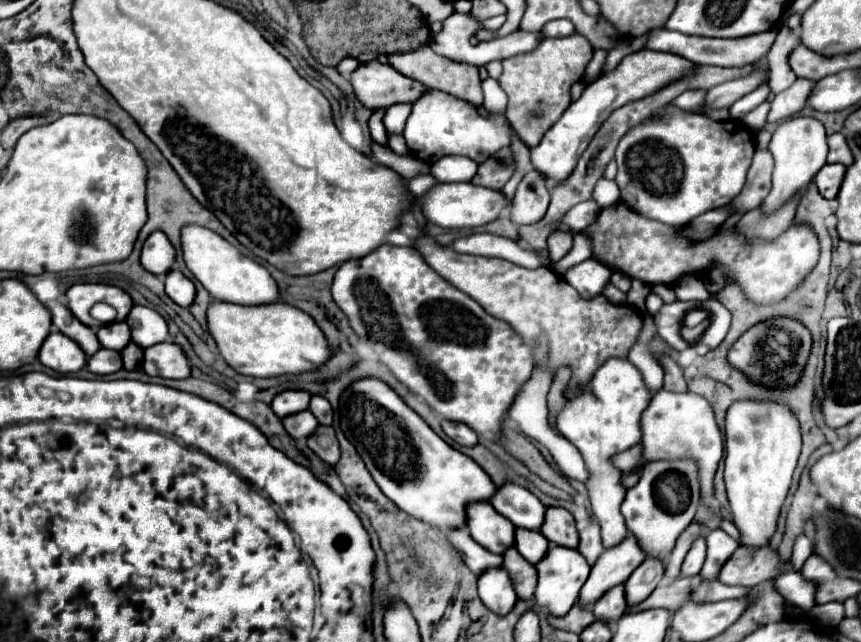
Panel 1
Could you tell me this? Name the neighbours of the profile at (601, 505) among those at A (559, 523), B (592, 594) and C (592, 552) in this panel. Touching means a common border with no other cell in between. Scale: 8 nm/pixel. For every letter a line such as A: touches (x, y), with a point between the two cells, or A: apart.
A: apart
B: touches (617, 544)
C: touches (599, 533)

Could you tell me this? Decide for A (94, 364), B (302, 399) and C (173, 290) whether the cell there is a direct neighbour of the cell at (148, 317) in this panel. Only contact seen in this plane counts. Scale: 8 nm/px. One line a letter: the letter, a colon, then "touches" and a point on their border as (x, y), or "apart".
A: apart
B: apart
C: apart

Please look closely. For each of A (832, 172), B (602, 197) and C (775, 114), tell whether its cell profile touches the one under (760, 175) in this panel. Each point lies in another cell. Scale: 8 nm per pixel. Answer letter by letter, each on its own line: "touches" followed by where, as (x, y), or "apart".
A: apart
B: apart
C: apart

